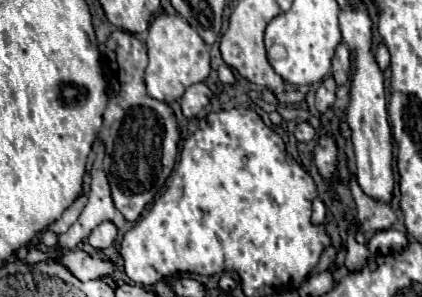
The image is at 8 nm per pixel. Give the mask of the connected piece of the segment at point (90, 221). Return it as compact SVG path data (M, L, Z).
M98 163L92 165L90 177L92 177L92 181L90 181L90 193L88 193L88 201L86 201L84 209L80 211L76 223L66 233L58 235L58 239L60 239L58 245L62 249L64 247L66 249L76 249L76 245L82 239L86 239L90 235L90 231L98 223L102 223L106 219L112 221L112 217L116 213L116 209L112 205L112 197L108 193L108 179L104 177L104 171L102 171L102 167Z

